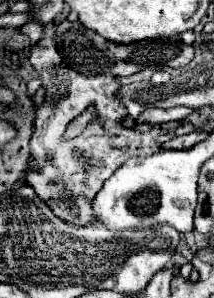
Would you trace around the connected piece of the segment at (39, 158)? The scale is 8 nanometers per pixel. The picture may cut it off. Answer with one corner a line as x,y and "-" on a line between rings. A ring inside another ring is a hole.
44,37
38,45
30,51
30,63
40,73
46,89
46,99
36,109
34,117
34,133
30,139
30,159
32,167
30,171
24,171
26,183
38,193
38,197
66,223
74,225
90,225
94,223
94,211
92,211
92,199
102,189
104,181
124,165
130,157
136,155
154,155
160,151
162,143
166,139
172,139
176,135
190,133
198,127
186,123
178,129
156,129
150,131
134,131
122,125
126,113
126,107
116,97
116,91
122,87
116,77
110,75
96,75
96,77
84,77
76,73
74,69
66,67
62,63
60,53
54,47
54,41
50,37
-
90,103
96,103
96,119
90,121
90,125
80,133
76,139
66,139
64,131

